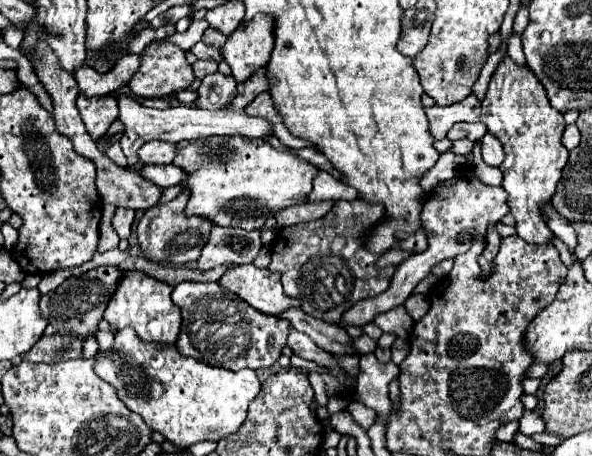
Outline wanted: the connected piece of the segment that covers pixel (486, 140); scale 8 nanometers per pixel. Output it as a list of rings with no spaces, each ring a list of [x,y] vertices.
[[[486,133],[482,137],[482,159],[484,159],[484,163],[494,165],[494,167],[500,167],[502,159],[504,159],[504,151],[502,151],[500,141],[496,137],[492,137],[490,133]]]

